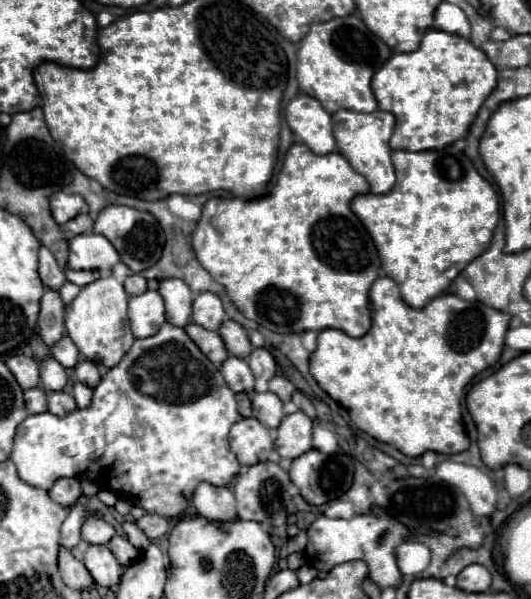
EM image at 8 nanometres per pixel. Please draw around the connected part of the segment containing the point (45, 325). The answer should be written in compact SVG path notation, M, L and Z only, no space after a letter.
M45 288L41 298L41 312L39 312L39 336L45 340L47 346L53 346L65 332L65 312L63 302L57 292Z

